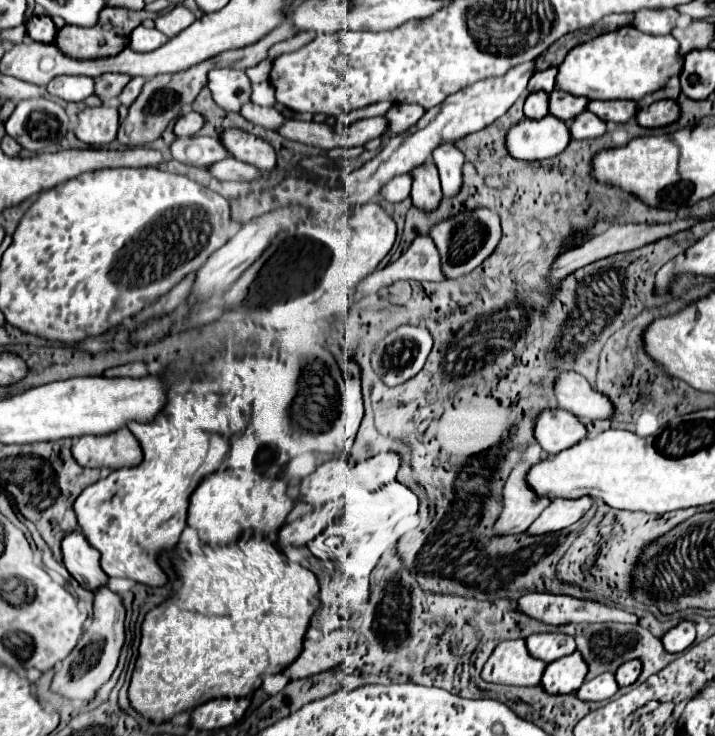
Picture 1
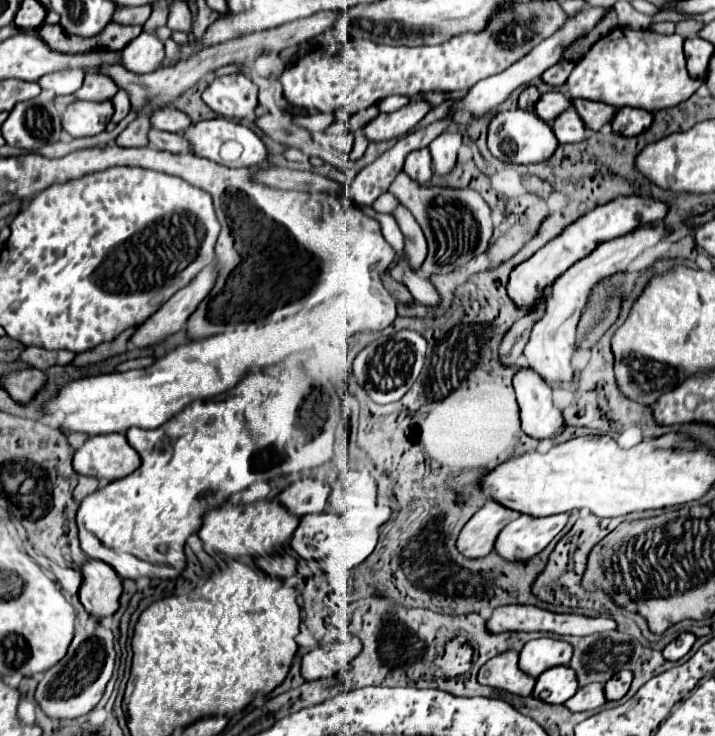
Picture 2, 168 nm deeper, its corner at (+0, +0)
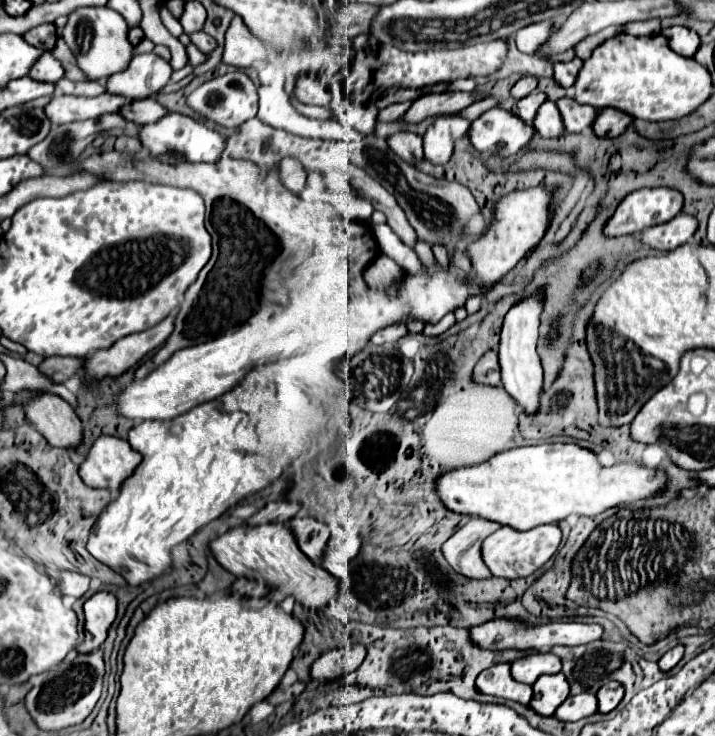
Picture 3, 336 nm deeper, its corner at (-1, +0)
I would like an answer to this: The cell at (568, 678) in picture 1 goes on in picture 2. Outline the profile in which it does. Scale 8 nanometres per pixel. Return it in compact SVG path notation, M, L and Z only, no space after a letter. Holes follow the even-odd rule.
M554 666L536 678L532 696L548 704L564 704L578 692L578 678L570 666Z

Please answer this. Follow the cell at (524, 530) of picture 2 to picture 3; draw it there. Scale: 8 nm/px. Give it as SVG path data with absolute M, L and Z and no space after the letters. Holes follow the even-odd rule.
M557 524L535 526L533 530L527 530L527 532L509 530L509 526L503 526L483 540L481 558L495 578L505 578L505 580L527 578L557 552L559 542L561 542L561 530Z

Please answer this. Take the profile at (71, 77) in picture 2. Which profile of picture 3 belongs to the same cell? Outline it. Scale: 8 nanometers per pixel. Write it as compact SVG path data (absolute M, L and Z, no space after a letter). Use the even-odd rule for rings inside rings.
M43 52L41 58L31 66L29 76L33 80L39 80L39 82L53 82L53 84L57 84L63 78L63 68L53 58L51 52Z

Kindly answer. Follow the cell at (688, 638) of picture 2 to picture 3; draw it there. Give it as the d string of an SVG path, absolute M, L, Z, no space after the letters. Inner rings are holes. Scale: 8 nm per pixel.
M675 646L675 648L671 648L669 652L665 652L665 654L661 656L659 668L661 668L663 672L671 672L681 658L683 658L683 646Z

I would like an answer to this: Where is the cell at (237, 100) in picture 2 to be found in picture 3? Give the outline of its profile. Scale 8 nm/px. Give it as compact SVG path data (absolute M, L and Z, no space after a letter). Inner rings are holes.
M241 70L229 72L225 76L217 76L205 84L201 84L199 88L195 88L187 96L187 106L193 112L197 112L205 122L213 122L213 124L219 124L223 128L235 130L241 124L245 124L249 118L255 118L255 114L257 114L257 88L249 80L249 76L243 74Z

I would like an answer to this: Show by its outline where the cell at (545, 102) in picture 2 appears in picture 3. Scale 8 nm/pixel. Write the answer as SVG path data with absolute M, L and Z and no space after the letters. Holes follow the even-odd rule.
M531 92L527 98L521 98L515 102L513 106L513 114L519 116L525 124L531 124L533 122L533 114L537 114L537 106L541 106L541 102L545 102L545 94L543 92Z

